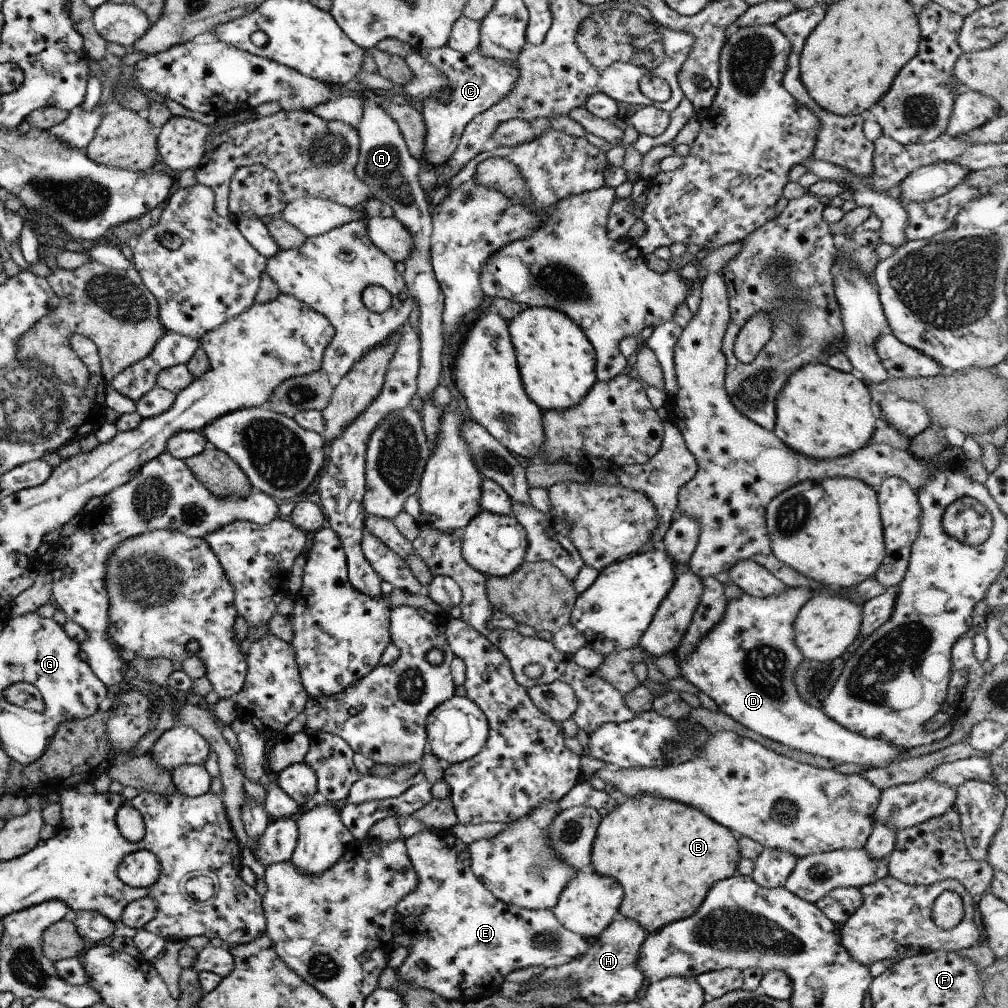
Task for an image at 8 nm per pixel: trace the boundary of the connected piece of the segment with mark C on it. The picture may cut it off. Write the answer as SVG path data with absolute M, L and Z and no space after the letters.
M448 45L422 50L419 53L440 72L444 72L450 82L448 84L448 102L440 102L438 98L426 98L424 102L418 104L426 125L422 158L426 161L427 166L436 168L454 156L460 138L470 120L484 110L488 110L498 100L506 98L506 94L510 94L510 90L516 84L519 65L502 64L480 52L464 54Z

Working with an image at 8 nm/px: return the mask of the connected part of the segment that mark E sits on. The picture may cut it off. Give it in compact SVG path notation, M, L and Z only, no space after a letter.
M426 830L404 841L418 876L416 890L396 904L397 920L409 932L412 940L410 948L407 948L408 957L397 968L398 976L408 984L432 990L447 1001L458 1000L462 1004L478 1002L496 993L500 994L506 976L515 970L531 966L556 968L588 952L591 941L582 934L564 928L552 909L530 910L498 900L473 873L469 845L460 838L456 839L453 831L434 833Z

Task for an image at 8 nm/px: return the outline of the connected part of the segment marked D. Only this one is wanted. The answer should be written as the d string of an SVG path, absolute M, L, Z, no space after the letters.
M794 586L787 587L784 594L766 598L743 593L739 598L728 600L724 618L700 640L686 660L677 661L679 676L707 694L720 711L746 728L794 750L824 756L836 765L852 762L856 766L877 768L900 761L905 748L850 732L828 718L823 710L800 698L794 672L805 658L794 642L793 624L800 608L813 597L812 591Z

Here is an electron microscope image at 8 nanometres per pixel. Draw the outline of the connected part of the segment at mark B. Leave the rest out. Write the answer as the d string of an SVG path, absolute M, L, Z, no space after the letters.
M638 794L636 798L619 801L602 818L590 858L590 863L598 874L610 876L620 882L624 892L619 910L622 916L636 920L647 934L652 934L671 922L692 916L716 882L738 874L738 863L743 857L738 836L729 828L713 821L707 814L676 800Z

